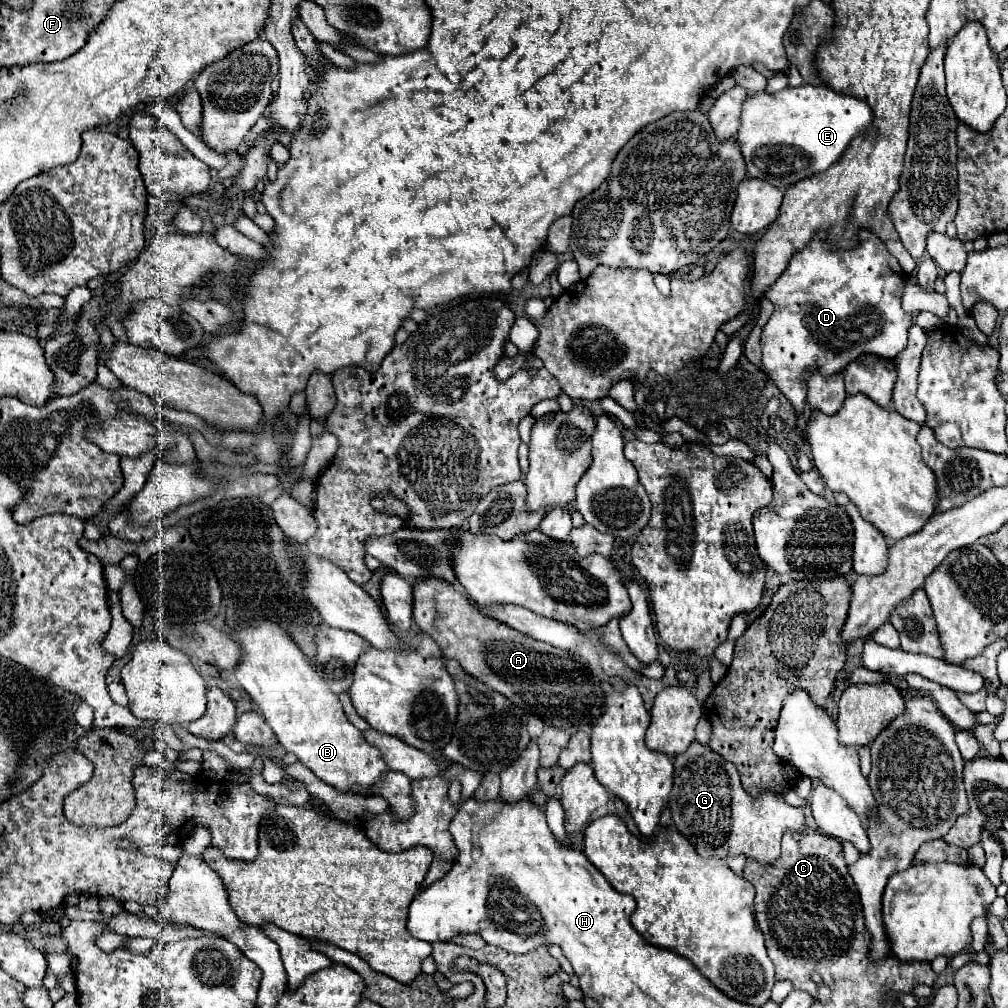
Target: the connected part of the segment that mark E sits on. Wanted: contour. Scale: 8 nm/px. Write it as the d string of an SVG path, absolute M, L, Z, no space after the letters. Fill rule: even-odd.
M802 84L798 88L784 88L776 94L754 94L750 96L742 106L742 118L740 118L740 130L738 130L738 142L746 160L748 176L752 178L764 178L768 184L774 184L780 190L790 188L792 184L798 184L804 178L810 178L814 174L826 172L832 164L836 164L850 142L856 136L866 136L872 128L874 114L870 106L858 98L838 94L828 86L812 86Z

